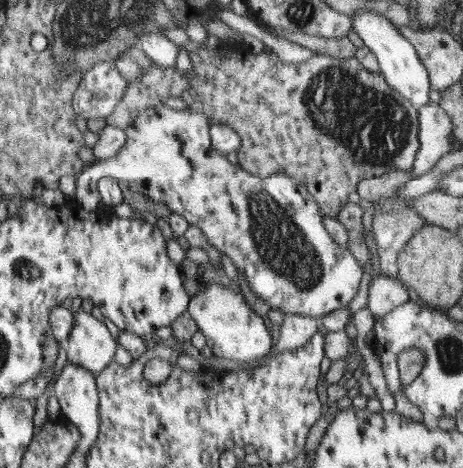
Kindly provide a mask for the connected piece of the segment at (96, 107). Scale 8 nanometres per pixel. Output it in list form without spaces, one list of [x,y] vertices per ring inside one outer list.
[[[100,62],[79,77],[71,105],[80,118],[107,118],[122,99],[127,85],[114,62]]]

